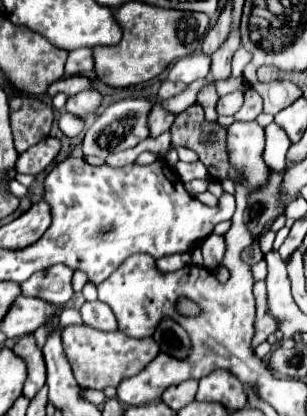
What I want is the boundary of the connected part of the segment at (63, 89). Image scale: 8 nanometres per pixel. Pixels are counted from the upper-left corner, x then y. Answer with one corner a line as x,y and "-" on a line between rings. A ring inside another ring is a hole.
77,75
77,77
61,77
61,79
55,81
53,85
49,85
47,97
51,99
51,97
55,97
57,93
65,93
67,97
71,97
71,95
83,91
83,89
89,89
89,87
91,87
91,81
89,81
87,77
81,77
81,75

